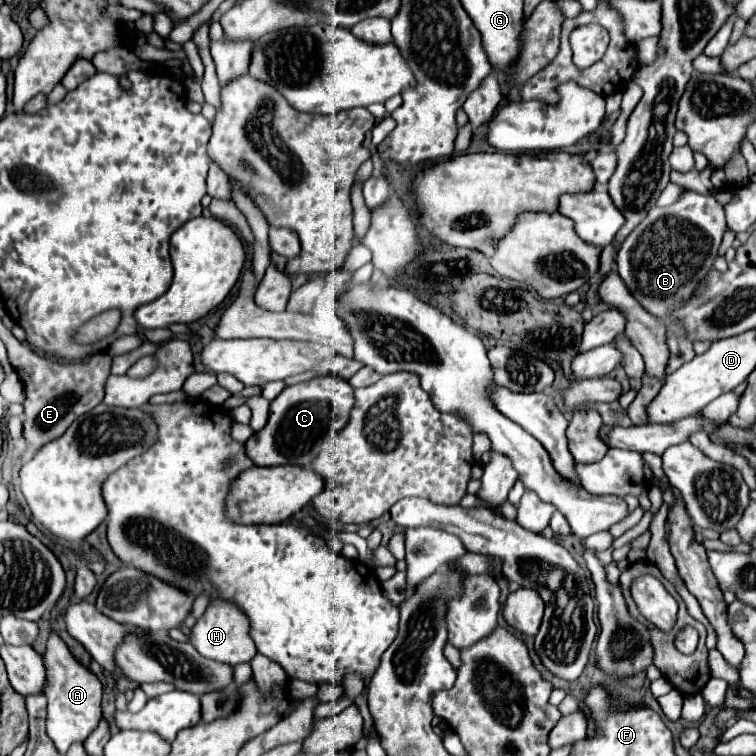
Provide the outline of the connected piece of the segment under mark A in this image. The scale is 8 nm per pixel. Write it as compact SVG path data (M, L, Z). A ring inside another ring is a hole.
M50 635L48 649L43 654L46 675L48 675L48 737L54 741L60 755L66 755L70 745L84 743L88 735L98 727L102 719L100 699L102 699L102 683L96 675L92 675L86 667L82 667L66 643L60 637Z

